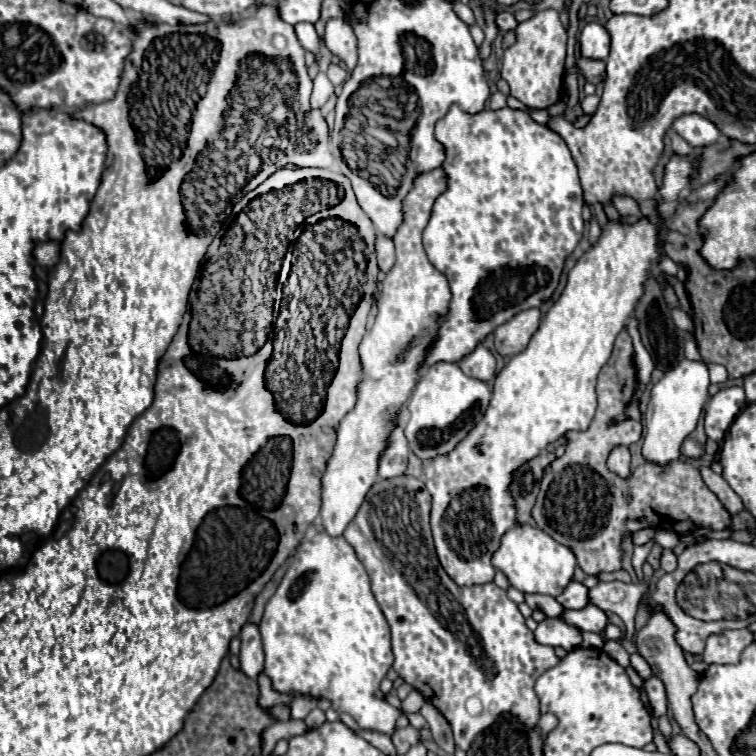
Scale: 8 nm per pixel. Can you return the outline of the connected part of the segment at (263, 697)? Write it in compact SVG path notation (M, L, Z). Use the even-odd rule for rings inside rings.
M263 672L258 676L257 683L259 687L258 703L261 708L271 708L275 704L283 704L283 702L291 702L291 698L281 698L281 694L273 694L273 688L269 686L269 677Z

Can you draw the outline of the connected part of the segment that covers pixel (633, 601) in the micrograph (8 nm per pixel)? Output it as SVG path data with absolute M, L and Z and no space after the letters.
M651 566L648 572L648 584L643 584L643 581L639 583L599 582L593 590L589 590L589 598L591 598L591 602L595 606L621 616L621 620L627 626L625 640L629 640L629 642L635 636L633 618L635 618L640 600L649 586L649 579L652 577L653 572Z

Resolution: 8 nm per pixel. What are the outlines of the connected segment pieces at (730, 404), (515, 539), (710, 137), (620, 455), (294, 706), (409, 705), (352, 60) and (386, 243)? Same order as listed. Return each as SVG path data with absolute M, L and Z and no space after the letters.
M731 386L719 390L715 396L709 398L705 406L705 434L713 442L721 444L731 422L745 406L747 406L747 398L743 388Z
M515 526L501 538L501 546L497 554L493 554L493 566L499 568L523 594L547 594L547 596L559 596L565 586L573 580L573 570L577 566L575 554L555 542L549 534L545 534L541 528L535 526Z
M683 114L673 122L673 130L683 136L693 148L703 148L719 138L717 126L701 114Z
M615 446L611 452L609 452L609 458L607 458L607 468L615 474L619 474L621 478L627 478L631 474L629 470L629 450L625 446Z
M296 696L290 705L291 718L296 720L303 720L310 713L310 711L317 707L317 704L318 700L311 696Z
M411 690L409 696L403 700L403 710L405 710L407 714L417 714L423 704L425 704L425 698L423 698L417 690Z
M339 18L327 20L325 24L325 46L333 56L337 56L341 62L347 64L347 70L351 72L357 64L357 40L351 30L351 26Z
M377 234L377 240L375 240L375 254L377 254L377 262L379 262L379 268L383 272L389 272L389 268L393 266L395 262L395 250L393 250L393 240L383 236L383 234Z

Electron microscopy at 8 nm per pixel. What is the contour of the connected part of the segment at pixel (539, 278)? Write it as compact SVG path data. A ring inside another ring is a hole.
M451 106L449 112L437 122L435 136L445 146L447 158L443 162L443 170L449 174L449 190L445 194L441 194L433 206L431 220L429 220L427 228L423 230L423 246L425 246L425 252L431 260L431 264L447 276L451 294L453 294L453 302L449 306L449 318L445 318L445 322L441 322L441 334L437 338L437 346L433 346L433 350L429 350L429 362L425 362L425 368L435 362L457 362L457 358L463 358L465 354L469 354L469 350L473 350L473 346L477 346L477 342L481 342L499 324L507 322L513 314L527 310L527 308L535 308L541 302L545 302L547 298L551 298L551 294L555 292L555 288L559 284L559 276L561 276L565 258L575 250L575 246L579 244L579 240L583 236L581 208L585 204L579 170L577 170L577 164L575 164L565 140L551 128L533 122L525 112L511 110L505 106L497 112L483 110L475 116L471 116L471 114L465 114L459 106Z

